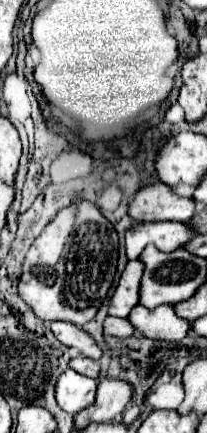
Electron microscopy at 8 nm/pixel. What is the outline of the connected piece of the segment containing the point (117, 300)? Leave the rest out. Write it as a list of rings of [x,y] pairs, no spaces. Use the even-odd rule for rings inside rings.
[[[140,259],[128,261],[114,291],[114,297],[110,299],[110,309],[108,309],[110,315],[128,317],[130,309],[138,305],[138,285],[142,283],[142,273],[144,273],[144,265]]]

